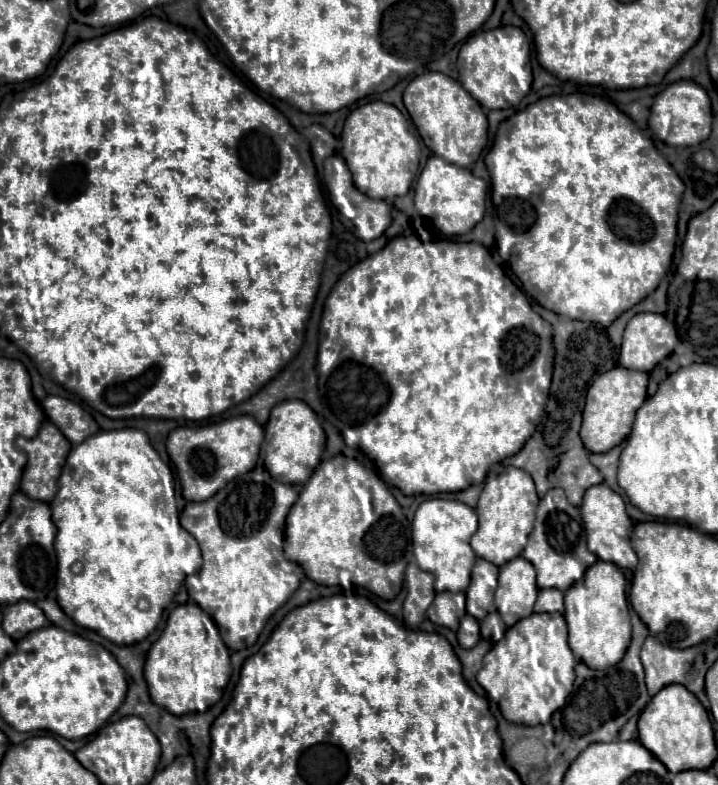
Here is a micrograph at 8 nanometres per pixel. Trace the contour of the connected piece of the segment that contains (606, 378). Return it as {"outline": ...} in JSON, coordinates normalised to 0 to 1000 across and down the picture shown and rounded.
{"outline":[[[854,468],[851,473],[834,478],[818,496],[815,521],[812,521],[812,541],[809,541],[809,559],[818,575],[823,577],[843,577],[862,567],[876,552],[884,534],[884,524],[901,508],[901,475]]]}

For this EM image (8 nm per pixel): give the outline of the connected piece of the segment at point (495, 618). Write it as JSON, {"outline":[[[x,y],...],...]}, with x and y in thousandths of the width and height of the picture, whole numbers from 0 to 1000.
{"outline":[[[685,780],[670,791],[670,811],[691,819],[696,817],[703,808],[705,799],[692,780]]]}

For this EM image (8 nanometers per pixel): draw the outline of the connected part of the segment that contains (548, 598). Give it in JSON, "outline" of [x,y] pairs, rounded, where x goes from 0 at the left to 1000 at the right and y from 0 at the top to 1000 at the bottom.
{"outline":[[[765,748],[765,750],[753,750],[745,766],[745,778],[756,778],[756,781],[784,781],[784,753]]]}

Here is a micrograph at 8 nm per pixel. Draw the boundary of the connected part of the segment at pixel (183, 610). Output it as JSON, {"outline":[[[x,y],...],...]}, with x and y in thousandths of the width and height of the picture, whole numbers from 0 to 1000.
{"outline":[[[266,766],[247,771],[235,781],[224,811],[205,832],[202,868],[210,890],[241,911],[286,908],[308,890],[311,875],[319,868],[319,857],[319,827],[308,817],[295,786]]]}

